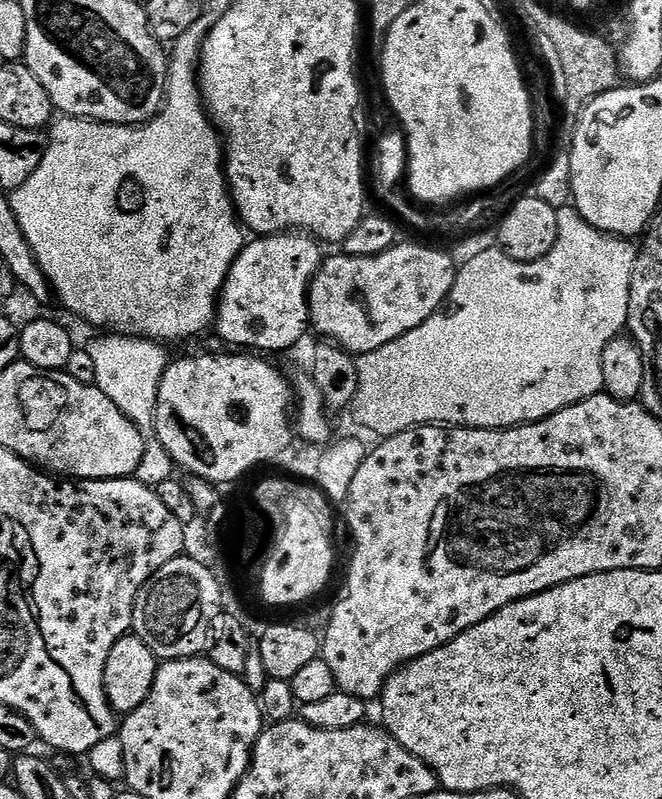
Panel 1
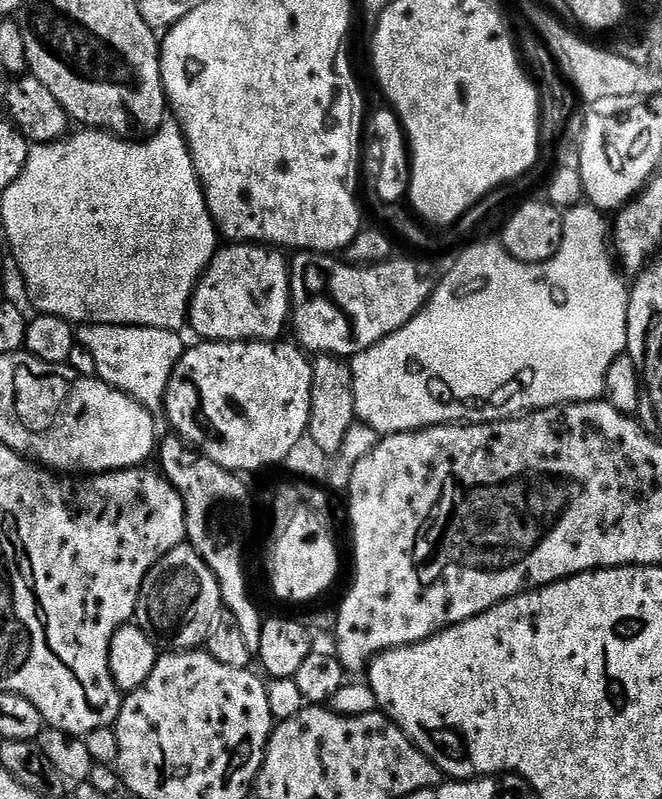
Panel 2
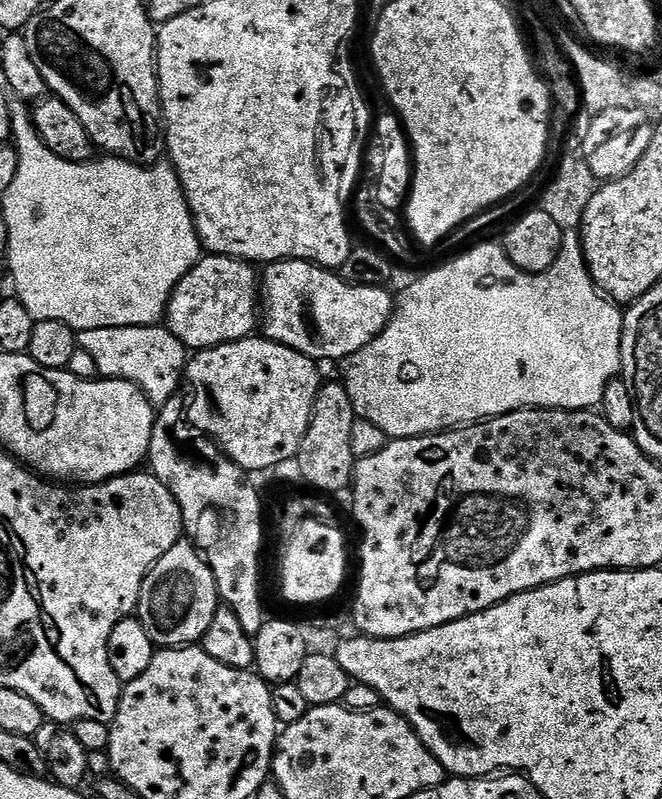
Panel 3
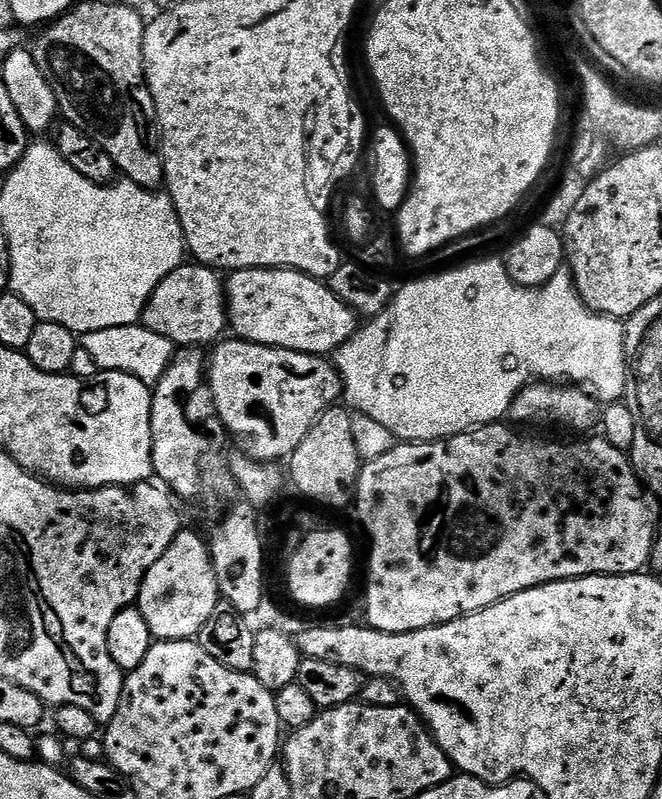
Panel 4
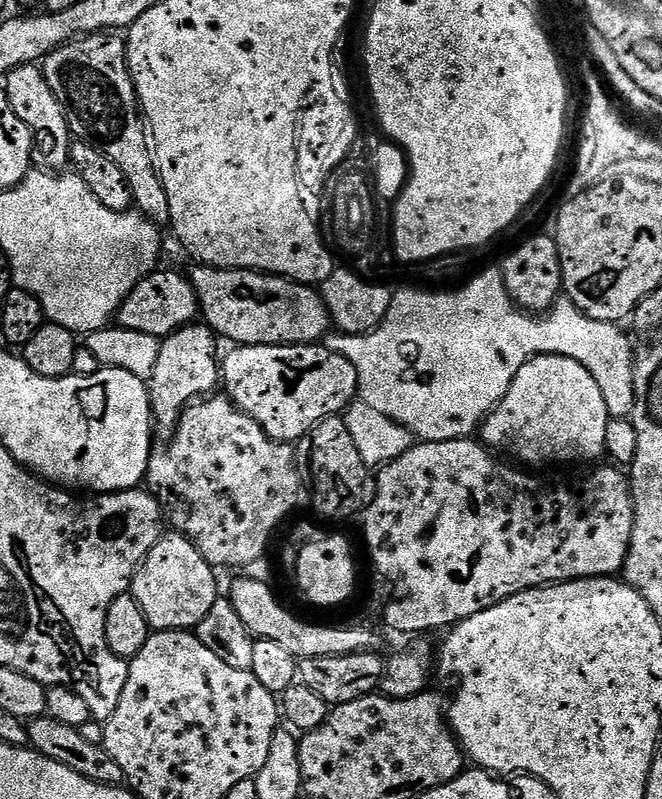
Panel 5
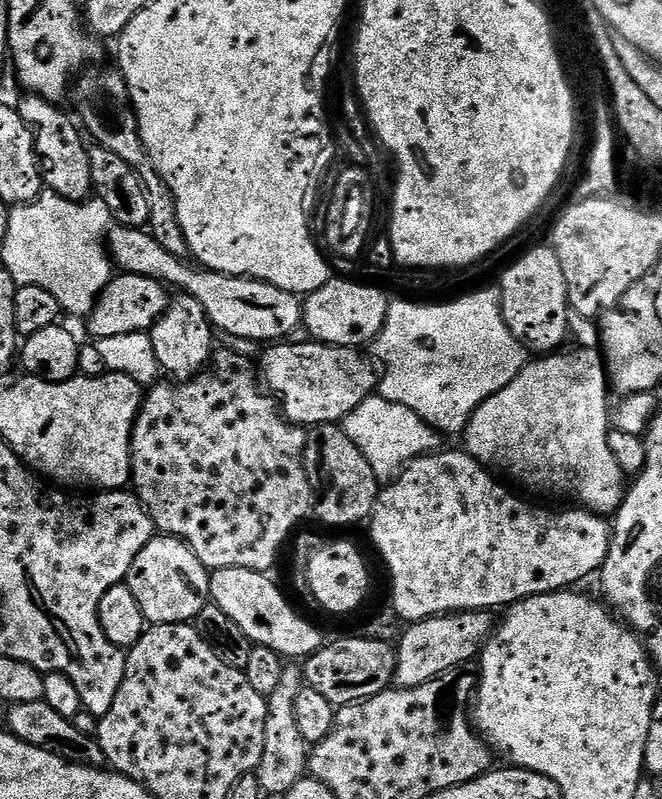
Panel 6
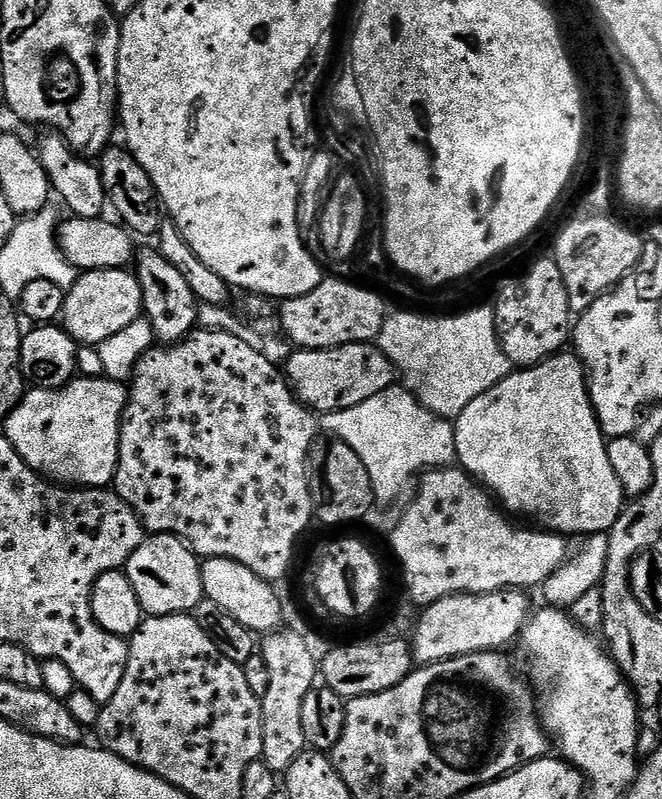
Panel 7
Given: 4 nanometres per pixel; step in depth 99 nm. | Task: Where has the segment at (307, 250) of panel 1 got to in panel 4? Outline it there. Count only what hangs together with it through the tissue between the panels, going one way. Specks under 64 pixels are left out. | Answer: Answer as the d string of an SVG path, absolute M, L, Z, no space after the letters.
M199 262L179 264L171 274L162 278L160 285L150 294L142 317L144 327L154 330L154 334L162 334L162 338L166 338L173 346L199 348L215 345L225 335L225 333L223 334L224 328L226 332L229 327L226 284L222 276L220 280L220 276L221 273L217 269L209 268L207 264Z

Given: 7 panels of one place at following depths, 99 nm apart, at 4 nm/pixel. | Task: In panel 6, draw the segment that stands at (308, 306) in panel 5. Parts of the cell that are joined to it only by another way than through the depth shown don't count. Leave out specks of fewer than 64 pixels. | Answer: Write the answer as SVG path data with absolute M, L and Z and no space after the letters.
M109 227L106 247L109 257L121 273L149 276L165 286L173 284L185 296L198 298L213 329L217 333L225 332L225 337L280 342L291 337L288 335L295 328L301 327L302 300L296 293L278 290L278 286L270 286L246 276L227 276L195 263L187 264L187 259L162 250L162 246L154 242L151 232L144 228Z

